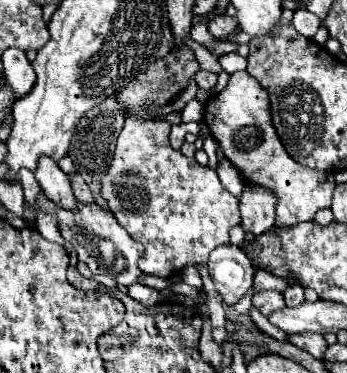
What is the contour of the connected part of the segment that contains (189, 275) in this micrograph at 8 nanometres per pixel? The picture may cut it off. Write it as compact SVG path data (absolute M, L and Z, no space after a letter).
M188 266L188 268L184 268L184 270L180 272L180 276L182 276L182 280L184 280L188 286L194 286L194 288L202 290L202 278L200 278L200 274L198 274L196 268Z

